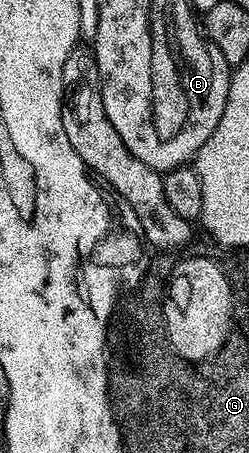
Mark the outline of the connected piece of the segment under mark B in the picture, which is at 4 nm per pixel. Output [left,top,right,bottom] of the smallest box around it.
[94,22,232,174]

